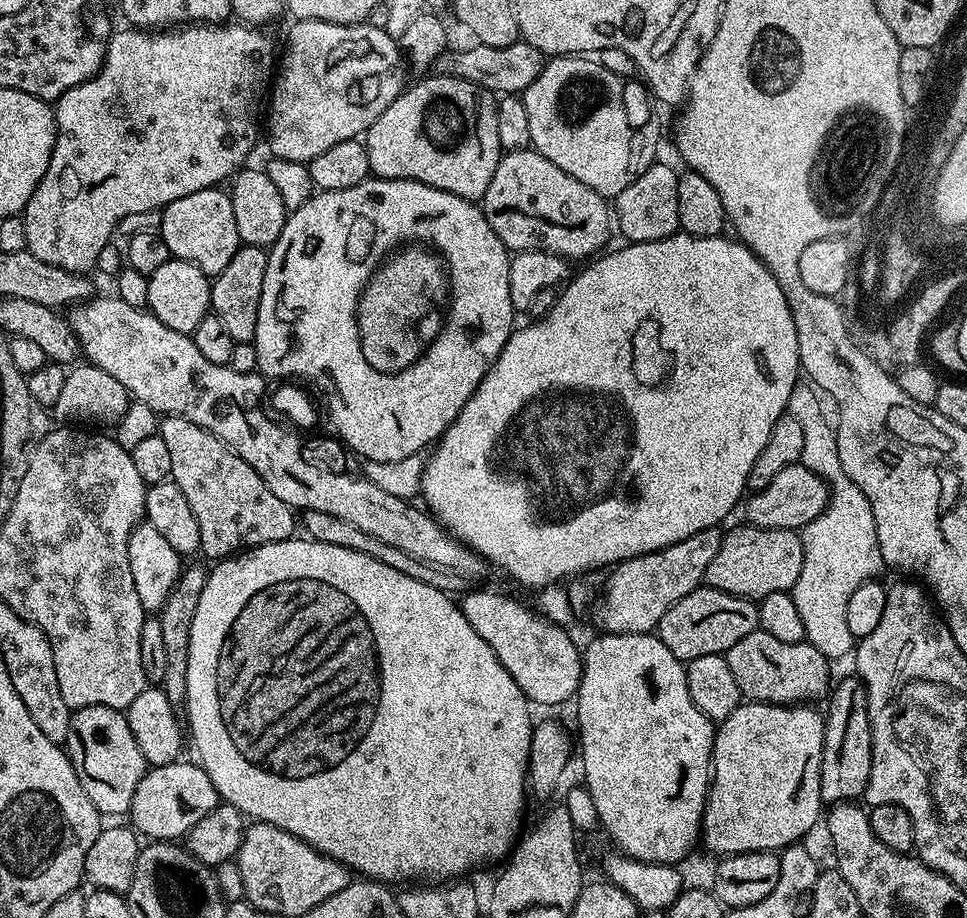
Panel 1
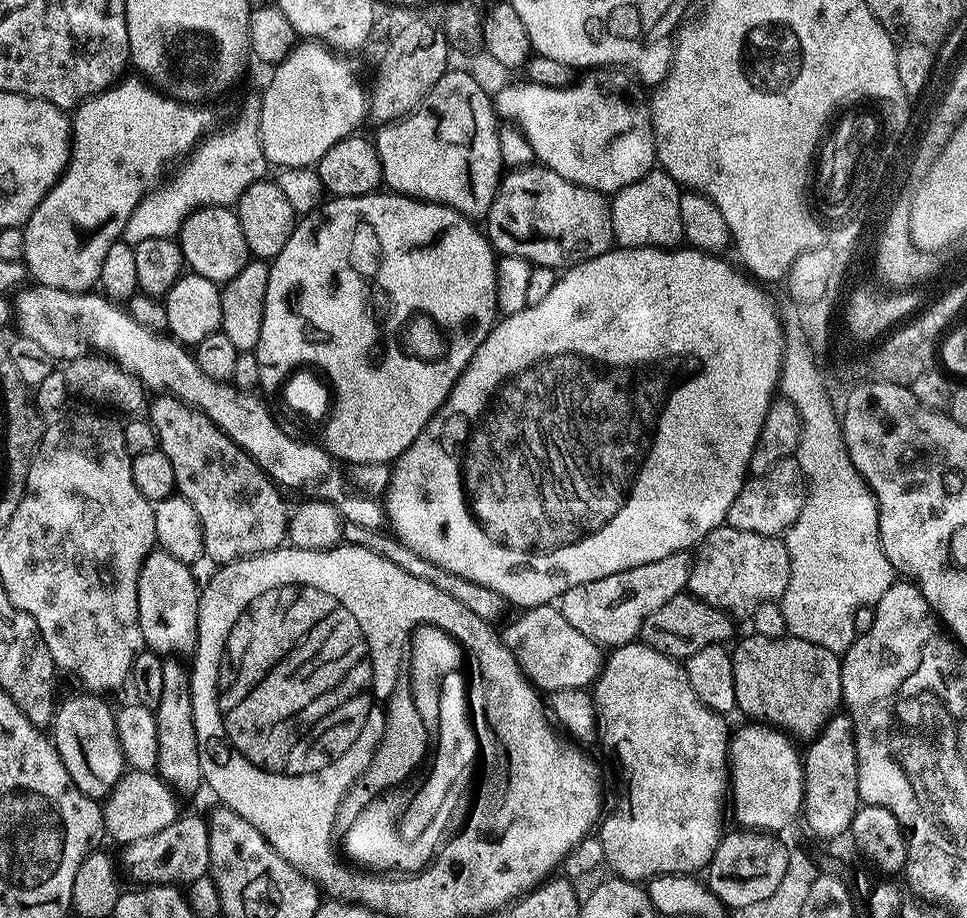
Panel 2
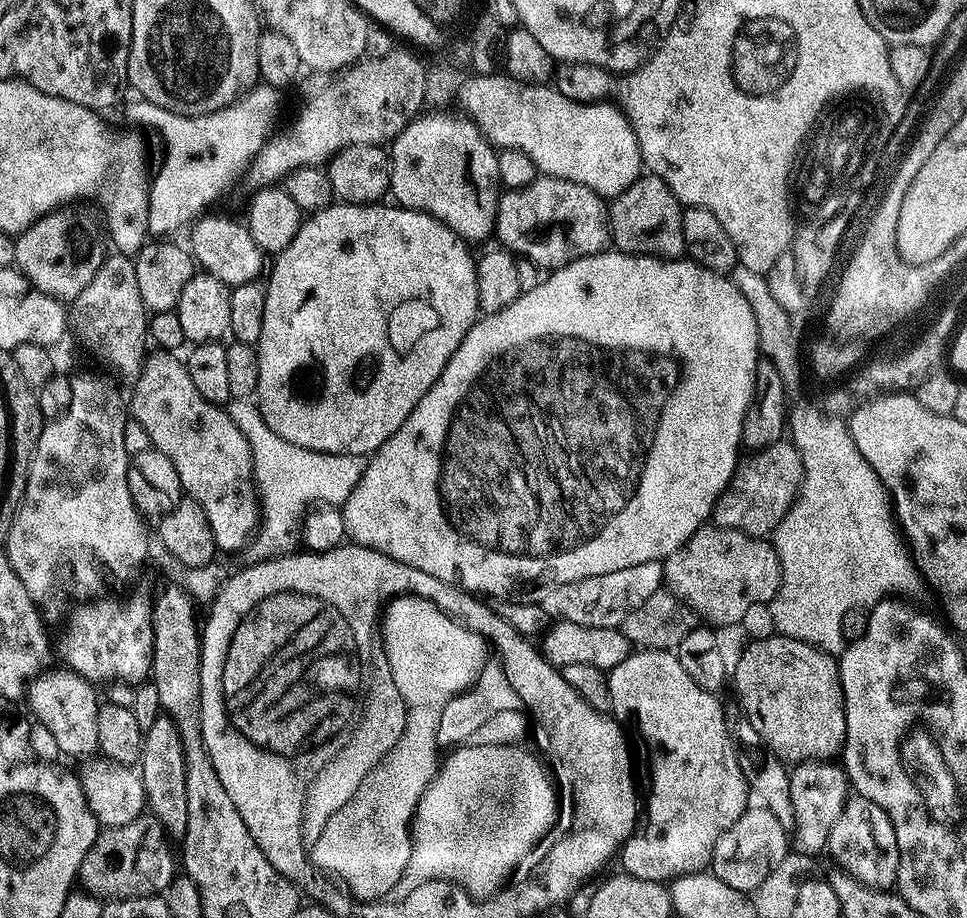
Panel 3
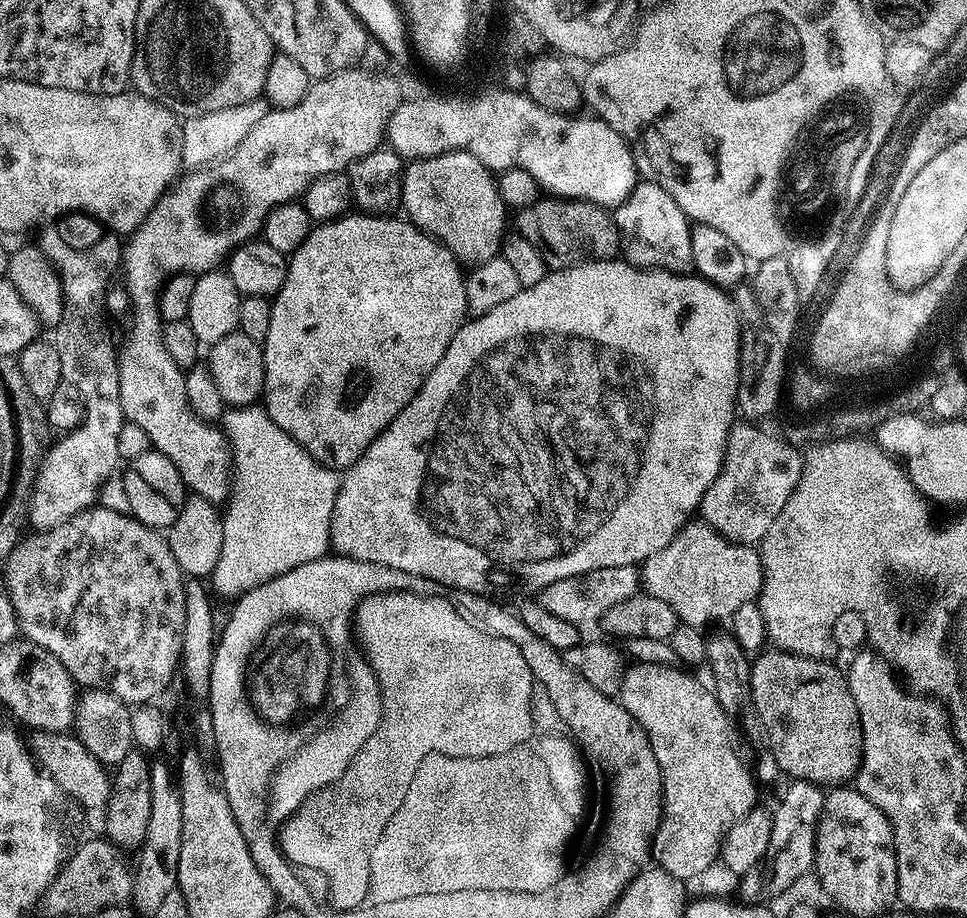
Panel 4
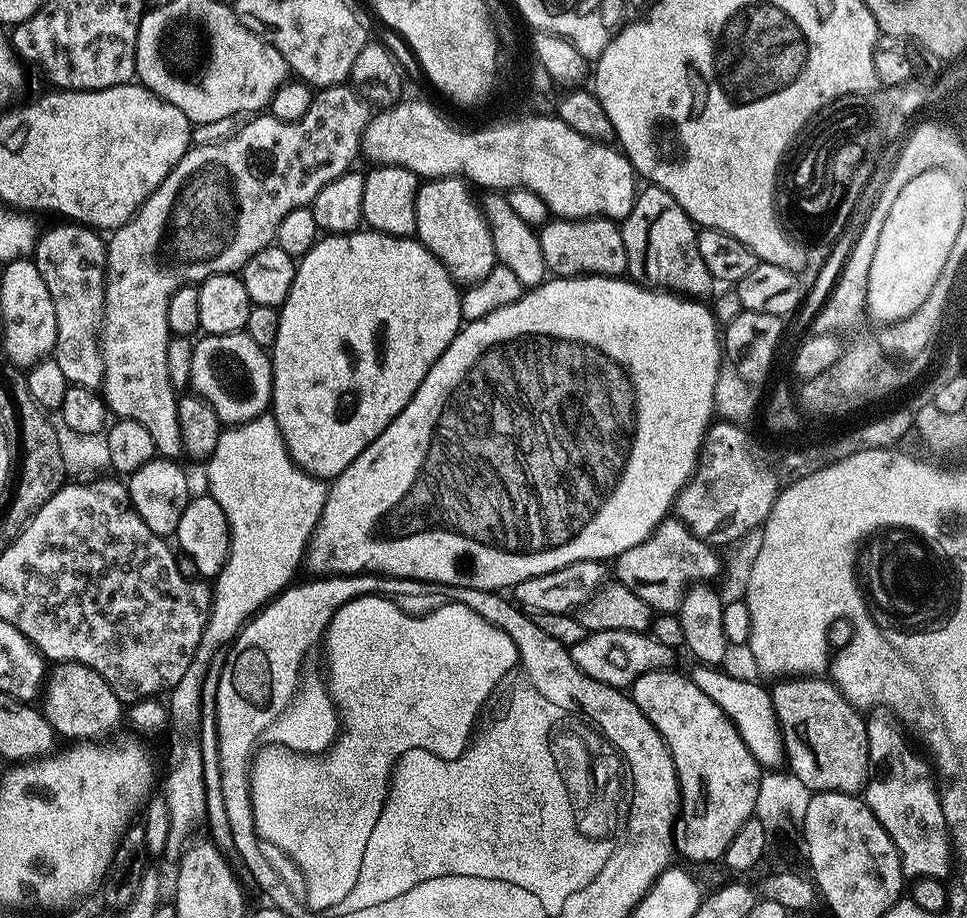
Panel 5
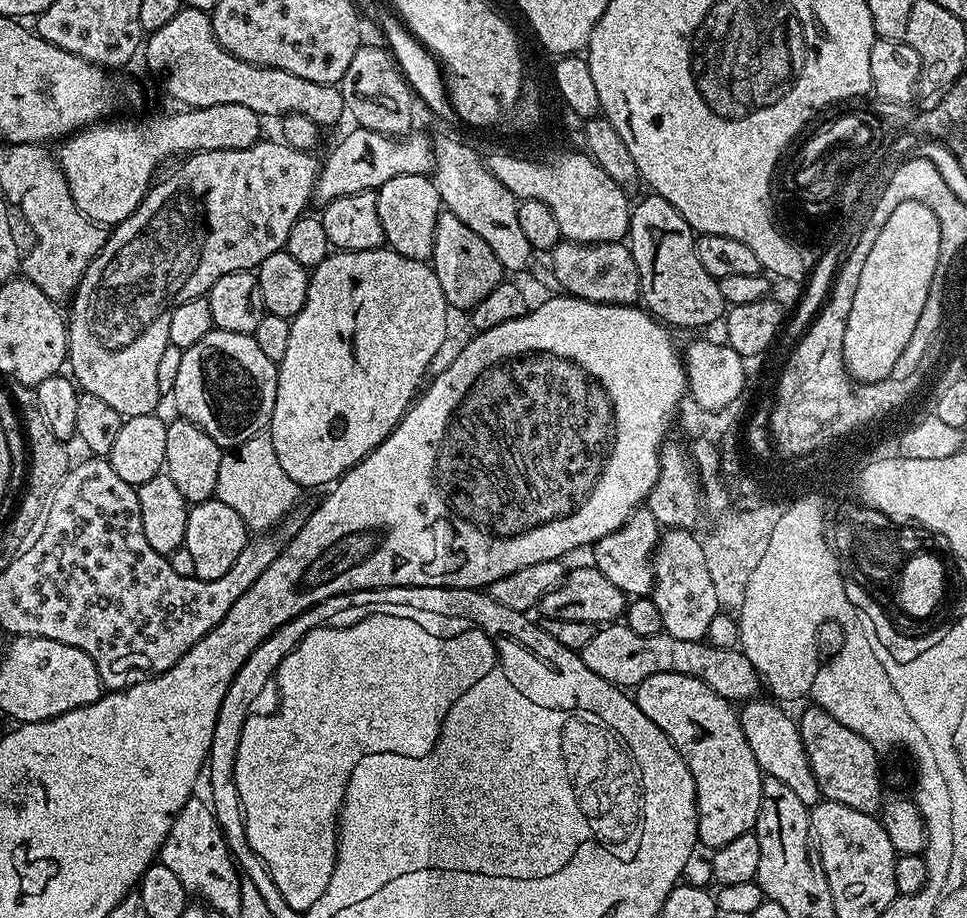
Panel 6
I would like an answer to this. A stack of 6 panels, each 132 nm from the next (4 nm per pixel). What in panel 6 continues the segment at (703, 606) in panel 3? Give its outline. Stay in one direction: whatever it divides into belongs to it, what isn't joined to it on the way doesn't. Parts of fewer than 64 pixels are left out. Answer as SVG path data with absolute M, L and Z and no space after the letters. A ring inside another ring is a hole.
M641 506L620 529L606 534L598 543L591 545L591 563L599 572L606 574L606 578L610 578L610 582L614 582L614 586L618 586L618 590L622 590L625 597L651 596L654 579L652 562L661 535L661 524L654 518L654 514L650 514L647 506Z

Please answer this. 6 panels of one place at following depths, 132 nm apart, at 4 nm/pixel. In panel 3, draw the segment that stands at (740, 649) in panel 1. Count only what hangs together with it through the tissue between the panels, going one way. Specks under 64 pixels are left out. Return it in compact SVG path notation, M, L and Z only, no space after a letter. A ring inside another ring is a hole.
M775 635L753 640L745 648L742 658L734 665L736 692L754 731L760 735L767 751L777 759L795 766L809 761L828 762L844 751L846 738L846 710L844 691L840 685L840 666L821 648L810 646L789 636Z

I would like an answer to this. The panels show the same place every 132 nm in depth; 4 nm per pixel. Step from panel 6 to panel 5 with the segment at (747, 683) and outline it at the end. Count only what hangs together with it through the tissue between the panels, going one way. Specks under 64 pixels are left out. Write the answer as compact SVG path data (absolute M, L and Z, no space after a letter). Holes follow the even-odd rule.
M598 631L589 633L582 642L571 645L569 649L575 665L595 680L602 681L613 688L631 687L633 681L648 672L663 672L671 669L674 650L662 646L651 634L630 631Z

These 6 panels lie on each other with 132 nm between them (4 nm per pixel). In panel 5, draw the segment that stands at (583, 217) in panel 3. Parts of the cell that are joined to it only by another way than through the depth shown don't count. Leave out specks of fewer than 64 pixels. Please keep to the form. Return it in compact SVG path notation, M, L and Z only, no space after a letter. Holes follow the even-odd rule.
M602 216L587 220L549 219L539 229L542 258L546 258L549 273L556 278L574 276L614 276L623 277L628 270L626 242L622 242L621 225Z

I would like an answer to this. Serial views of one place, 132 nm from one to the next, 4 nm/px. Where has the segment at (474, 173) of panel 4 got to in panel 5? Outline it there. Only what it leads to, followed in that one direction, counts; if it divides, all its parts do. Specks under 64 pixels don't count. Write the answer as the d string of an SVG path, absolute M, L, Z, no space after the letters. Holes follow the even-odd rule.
M437 176L425 179L416 192L415 239L442 262L450 278L460 286L482 282L498 262L492 231L467 187L459 176Z

